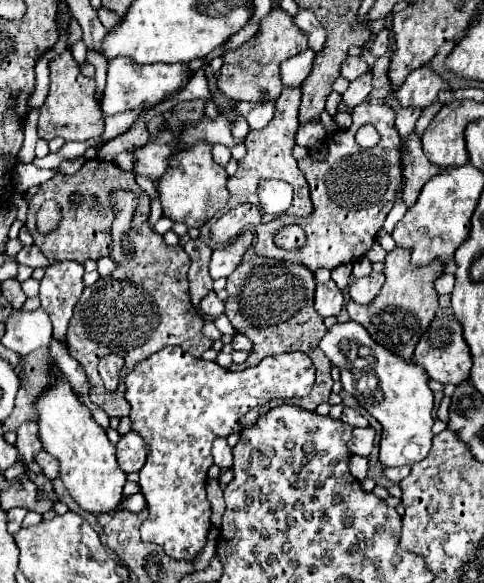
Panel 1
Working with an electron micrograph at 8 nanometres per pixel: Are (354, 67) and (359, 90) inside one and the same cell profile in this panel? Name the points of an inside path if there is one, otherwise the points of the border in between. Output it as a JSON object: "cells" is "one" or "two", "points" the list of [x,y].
{"cells":"two","points":[[350,82],[362,78],[364,75],[366,75],[366,73],[369,73],[370,71]]}

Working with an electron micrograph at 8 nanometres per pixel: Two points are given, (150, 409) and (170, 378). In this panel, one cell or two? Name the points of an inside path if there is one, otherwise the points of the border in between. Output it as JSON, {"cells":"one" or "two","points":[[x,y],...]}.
{"cells":"one","points":[[157,394]]}

